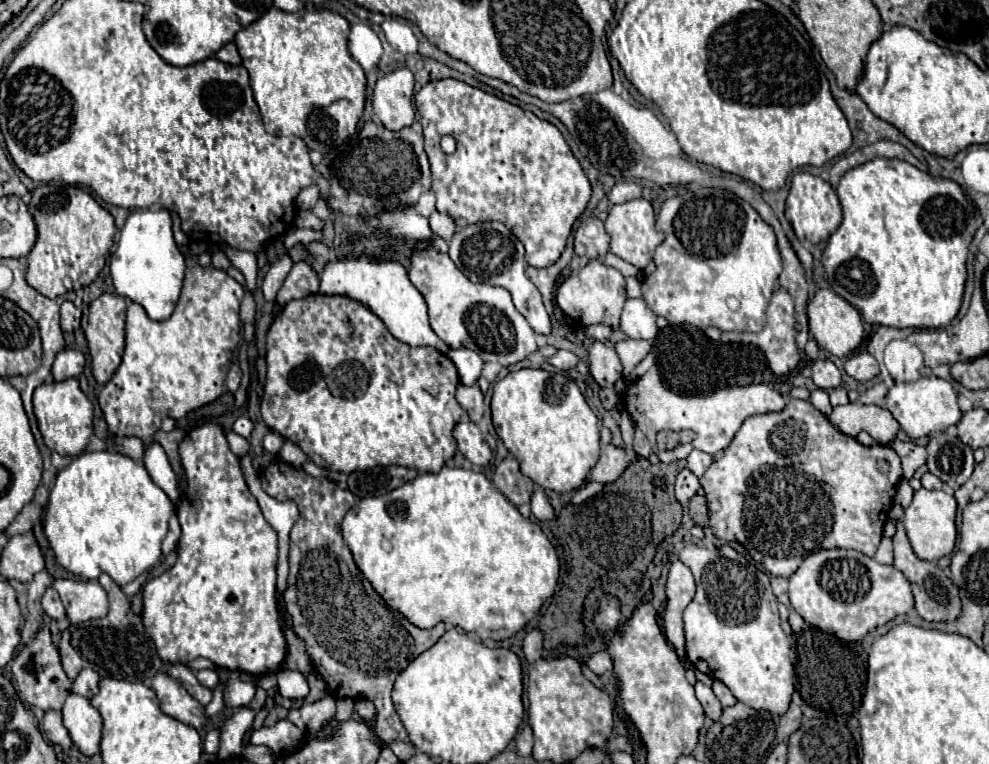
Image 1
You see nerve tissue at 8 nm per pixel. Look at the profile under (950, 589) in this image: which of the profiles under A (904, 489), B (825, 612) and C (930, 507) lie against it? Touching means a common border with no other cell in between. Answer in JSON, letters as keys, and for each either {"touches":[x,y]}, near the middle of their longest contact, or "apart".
{"A":{"touches":[899,503]},"B":{"touches":[908,583]},"C":{"touches":[911,545]}}

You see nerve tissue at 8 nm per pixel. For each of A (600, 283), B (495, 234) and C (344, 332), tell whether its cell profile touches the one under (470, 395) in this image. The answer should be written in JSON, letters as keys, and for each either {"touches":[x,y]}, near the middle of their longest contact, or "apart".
{"A":"apart","B":"apart","C":{"touches":[458,402]}}

